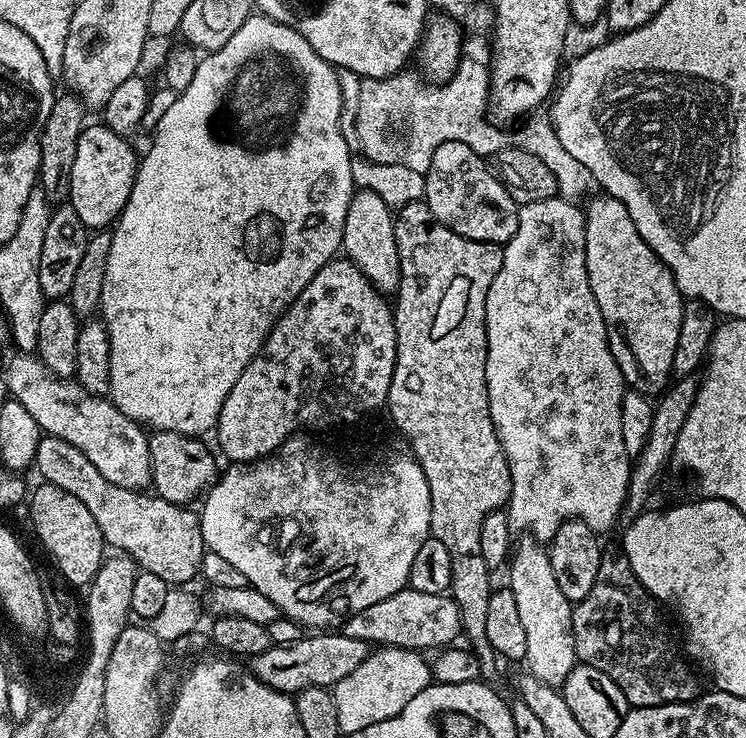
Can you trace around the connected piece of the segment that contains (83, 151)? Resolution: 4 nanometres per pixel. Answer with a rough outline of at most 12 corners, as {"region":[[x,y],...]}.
{"region":[[102,122],[80,132],[67,203],[89,230],[115,225],[138,152]]}

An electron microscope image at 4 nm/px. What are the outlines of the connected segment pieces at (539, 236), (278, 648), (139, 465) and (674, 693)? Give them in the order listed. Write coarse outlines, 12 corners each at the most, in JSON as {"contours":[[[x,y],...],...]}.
{"contours":[[[520,208],[486,294],[513,529],[615,526],[633,461],[583,211]],[[343,631],[301,635],[251,657],[279,692],[331,689],[370,646]],[[19,350],[7,395],[41,433],[82,450],[116,486],[140,490],[148,436],[109,399]],[[626,556],[572,609],[577,661],[632,708],[702,687]]]}

